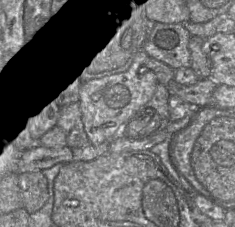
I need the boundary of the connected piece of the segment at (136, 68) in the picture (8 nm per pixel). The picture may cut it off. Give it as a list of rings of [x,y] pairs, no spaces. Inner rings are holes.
[[[140,49],[133,55],[132,62],[126,71],[76,83],[72,102],[80,111],[87,144],[97,145],[124,136],[122,128],[125,124],[139,110],[146,109],[144,106],[152,98],[158,84],[154,73],[145,66],[147,58],[151,57]]]

